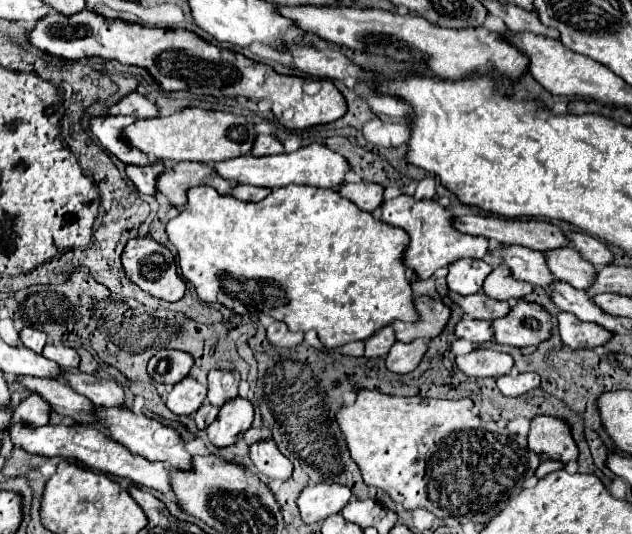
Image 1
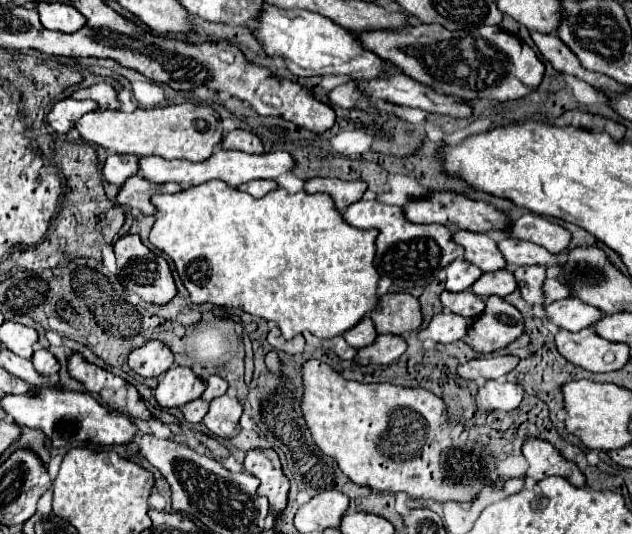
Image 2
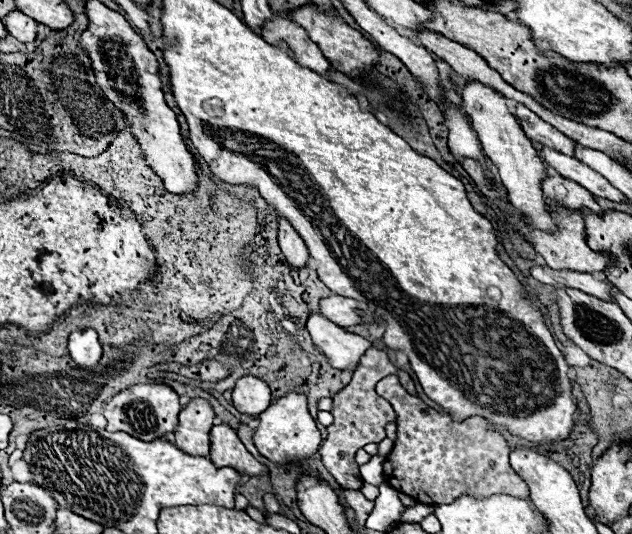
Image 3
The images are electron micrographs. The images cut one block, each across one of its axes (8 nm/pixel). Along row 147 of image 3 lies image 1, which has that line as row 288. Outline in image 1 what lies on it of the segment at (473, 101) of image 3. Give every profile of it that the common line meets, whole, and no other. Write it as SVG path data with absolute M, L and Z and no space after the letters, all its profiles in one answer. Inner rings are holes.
M502 266L494 268L492 274L484 282L484 294L496 300L510 300L510 298L524 298L532 292L530 282L520 282L510 276L510 272Z

